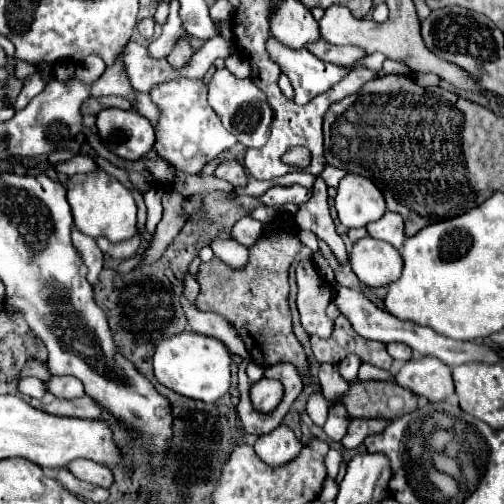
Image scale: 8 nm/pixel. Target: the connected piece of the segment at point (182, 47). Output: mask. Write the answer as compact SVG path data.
M186 40L179 41L171 54L167 57L168 63L172 67L180 68L186 65L190 57L194 54L194 50Z

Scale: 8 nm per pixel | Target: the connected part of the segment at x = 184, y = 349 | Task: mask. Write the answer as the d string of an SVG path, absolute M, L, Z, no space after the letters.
M180 333L170 339L164 339L156 347L154 355L154 375L160 385L200 401L218 401L230 389L230 353L214 337L204 337L200 333Z

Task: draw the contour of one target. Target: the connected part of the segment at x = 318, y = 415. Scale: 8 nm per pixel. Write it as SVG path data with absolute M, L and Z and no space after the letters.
M316 393L316 395L312 395L312 397L310 397L306 411L308 411L310 419L314 421L314 425L322 427L322 425L326 423L326 417L328 417L330 403L328 403L328 401L326 401L326 399L324 399L320 393Z

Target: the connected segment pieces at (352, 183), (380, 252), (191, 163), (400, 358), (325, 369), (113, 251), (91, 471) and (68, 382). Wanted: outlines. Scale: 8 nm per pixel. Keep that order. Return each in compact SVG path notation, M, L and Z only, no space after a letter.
M348 173L340 181L334 207L346 229L364 227L386 213L384 195L370 179L356 173Z
M364 237L354 243L350 263L356 277L368 287L394 283L402 275L404 267L404 261L394 245L372 237Z
M174 79L154 87L150 93L154 103L162 111L162 119L156 127L156 151L174 167L186 173L200 173L202 167L216 159L220 153L236 145L236 137L224 129L220 115L208 105L208 89L202 81Z
M388 343L388 353L396 363L406 363L412 357L412 349L404 343Z
M324 363L320 367L318 373L320 379L320 387L322 387L322 395L334 403L338 403L338 395L342 395L348 389L348 381L342 379L342 375L338 373L338 365L336 363Z
M136 235L136 239L128 239L126 243L106 243L106 239L98 239L98 245L102 251L110 253L110 257L114 259L130 259L138 253L138 247L140 247L140 237Z
M74 459L68 465L68 469L78 479L82 479L86 483L92 483L92 485L98 485L98 487L106 487L108 489L114 483L114 475L106 465L100 465L100 463L88 461L88 459Z
M50 377L50 381L46 385L48 385L50 393L54 393L56 397L62 397L62 399L74 399L74 397L86 395L82 381L76 377Z

